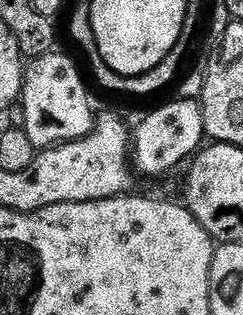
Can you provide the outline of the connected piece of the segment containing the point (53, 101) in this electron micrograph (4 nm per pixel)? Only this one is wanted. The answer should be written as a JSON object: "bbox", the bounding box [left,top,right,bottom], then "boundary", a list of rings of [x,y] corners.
{"bbox":[19,53,95,149],"boundary":[[[54,53],[32,60],[25,68],[19,112],[25,118],[23,128],[37,149],[48,149],[72,139],[82,139],[95,126],[95,114],[89,104],[89,91],[81,80],[81,71],[69,55]]]}

